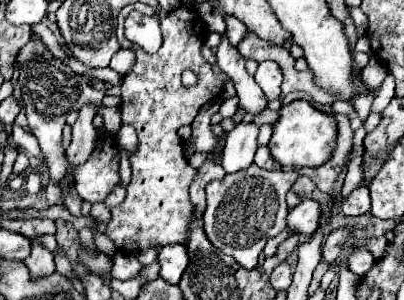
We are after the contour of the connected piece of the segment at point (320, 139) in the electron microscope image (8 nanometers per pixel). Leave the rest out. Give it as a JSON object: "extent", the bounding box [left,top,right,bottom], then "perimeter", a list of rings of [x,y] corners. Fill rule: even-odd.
{"extent":[269,101,337,167],"perimeter":[[[293,101],[293,103],[281,107],[279,121],[273,127],[269,149],[273,153],[273,159],[281,167],[285,167],[285,165],[321,167],[323,163],[327,163],[331,159],[335,143],[337,143],[337,121],[335,121],[335,117],[315,109],[307,101]]]}

